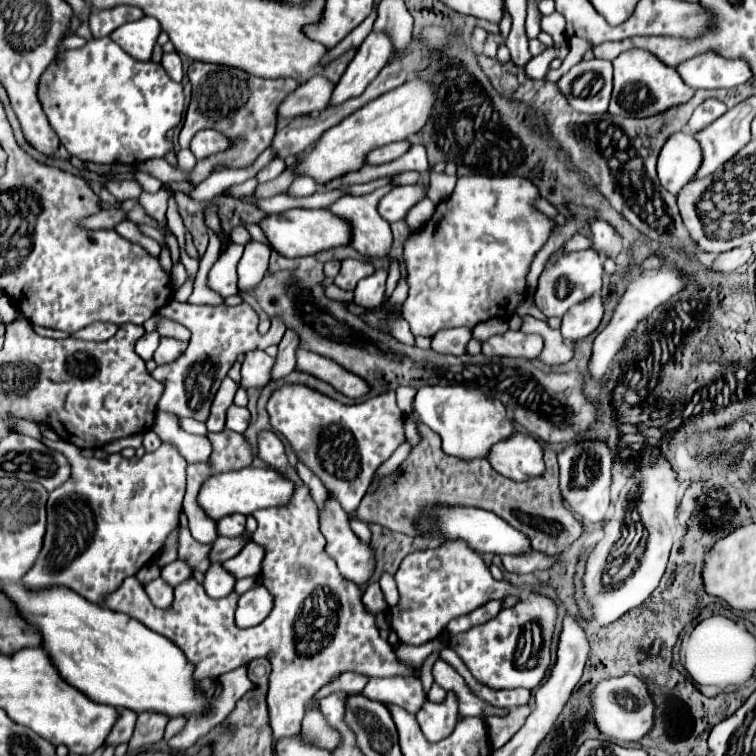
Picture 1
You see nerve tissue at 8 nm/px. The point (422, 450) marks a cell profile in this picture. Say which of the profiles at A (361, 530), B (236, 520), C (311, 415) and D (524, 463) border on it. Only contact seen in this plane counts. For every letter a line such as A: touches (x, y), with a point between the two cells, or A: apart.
A: touches (361, 521)
B: apart
C: touches (360, 501)
D: touches (514, 479)

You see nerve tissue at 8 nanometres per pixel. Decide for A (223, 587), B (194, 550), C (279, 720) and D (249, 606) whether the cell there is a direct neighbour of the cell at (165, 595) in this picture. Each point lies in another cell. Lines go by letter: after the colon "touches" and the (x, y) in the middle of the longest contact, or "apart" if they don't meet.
A: apart
B: apart
C: touches (151, 600)
D: apart

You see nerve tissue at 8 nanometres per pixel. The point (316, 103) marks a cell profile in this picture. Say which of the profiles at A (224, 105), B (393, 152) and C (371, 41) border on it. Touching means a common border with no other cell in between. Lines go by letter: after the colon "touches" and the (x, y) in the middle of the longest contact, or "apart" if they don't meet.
A: touches (283, 100)
B: apart
C: touches (332, 93)

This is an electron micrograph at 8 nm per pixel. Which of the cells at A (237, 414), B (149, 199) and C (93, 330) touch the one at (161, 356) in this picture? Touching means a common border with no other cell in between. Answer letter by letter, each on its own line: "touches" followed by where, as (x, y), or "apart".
A: apart
B: apart
C: apart

